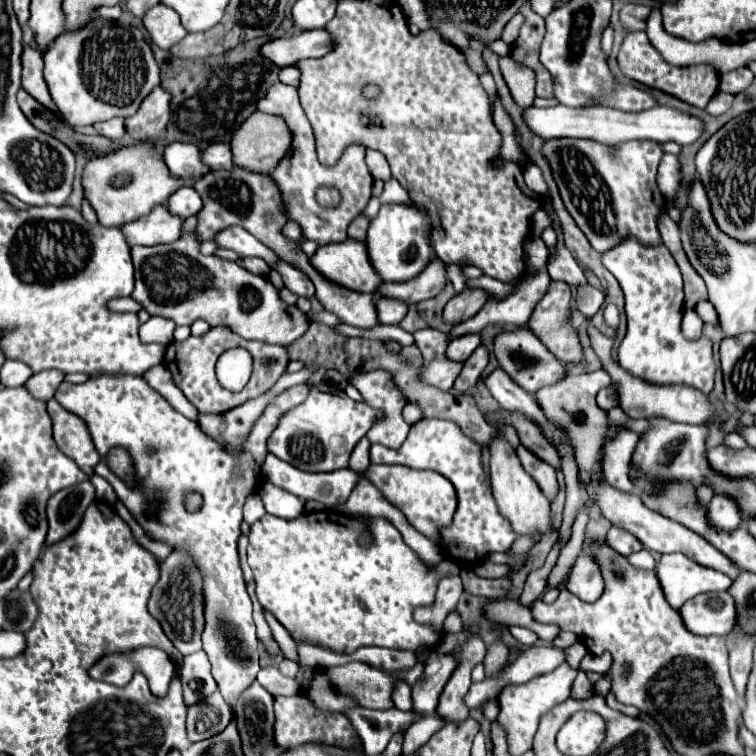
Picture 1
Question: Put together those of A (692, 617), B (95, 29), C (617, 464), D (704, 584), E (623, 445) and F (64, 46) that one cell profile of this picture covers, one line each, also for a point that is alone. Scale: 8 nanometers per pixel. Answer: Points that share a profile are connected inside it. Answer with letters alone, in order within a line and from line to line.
A
B F
C E
D

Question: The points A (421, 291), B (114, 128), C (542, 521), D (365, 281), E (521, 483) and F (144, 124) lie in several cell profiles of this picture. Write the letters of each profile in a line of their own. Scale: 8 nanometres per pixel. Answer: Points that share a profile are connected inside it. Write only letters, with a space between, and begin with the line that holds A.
A
B
C E
D
F

